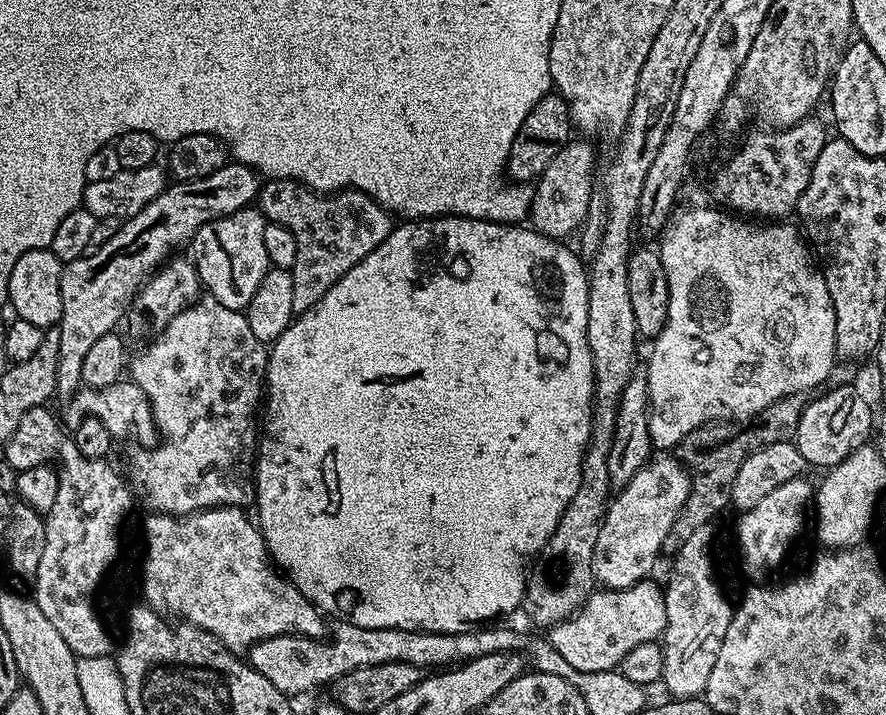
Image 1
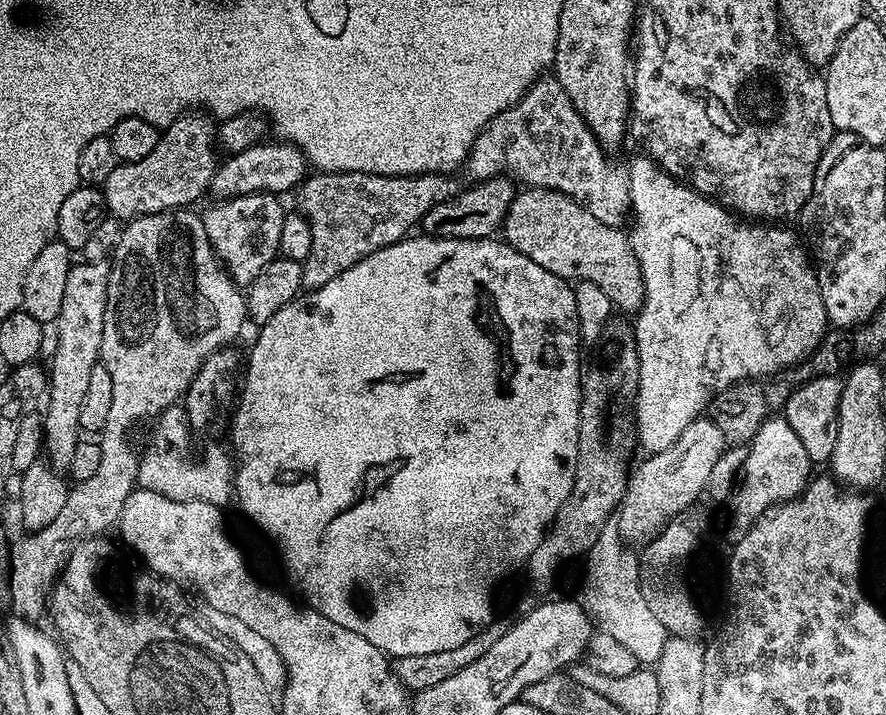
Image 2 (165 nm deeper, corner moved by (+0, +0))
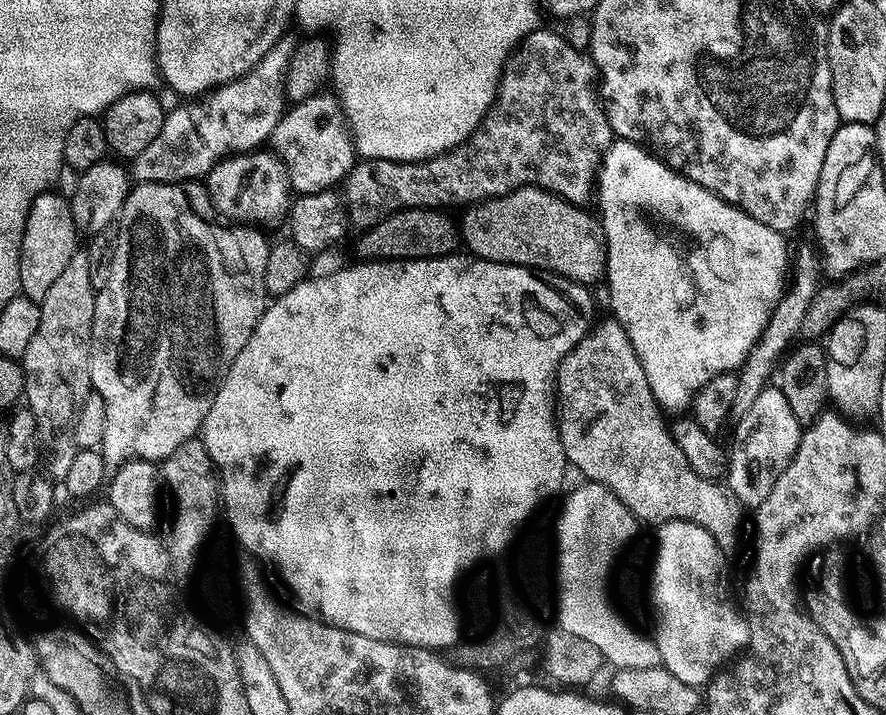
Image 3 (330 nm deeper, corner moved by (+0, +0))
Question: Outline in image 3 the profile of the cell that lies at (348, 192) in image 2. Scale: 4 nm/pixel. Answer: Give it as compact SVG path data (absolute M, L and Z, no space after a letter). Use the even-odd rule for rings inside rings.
M547 26L537 28L505 62L492 109L464 143L429 160L361 159L353 163L342 181L342 199L351 227L367 230L403 208L452 210L455 204L471 206L519 188L544 188L572 204L591 205L598 188L600 164L614 142L612 127L594 87L597 80L596 63L587 51L570 46L567 35L559 36Z

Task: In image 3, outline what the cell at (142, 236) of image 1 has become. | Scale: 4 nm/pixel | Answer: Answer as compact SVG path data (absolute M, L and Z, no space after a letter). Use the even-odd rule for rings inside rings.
M324 95L293 103L270 137L271 151L284 164L291 191L301 196L335 189L354 163L354 145L340 101L335 95Z

